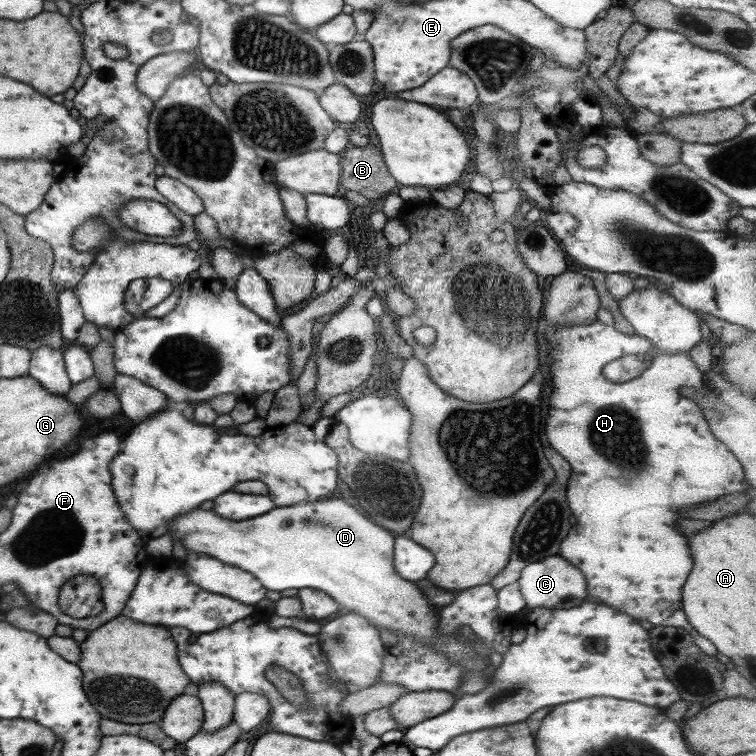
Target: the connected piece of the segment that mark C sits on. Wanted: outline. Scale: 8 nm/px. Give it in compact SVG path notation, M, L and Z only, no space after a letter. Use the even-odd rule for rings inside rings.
M557 555L547 556L543 560L527 564L521 569L516 582L519 584L519 592L523 596L527 609L567 609L583 604L583 602L573 602L573 598L585 598L583 574L577 568L571 568L571 564L567 564L564 558L559 558Z

